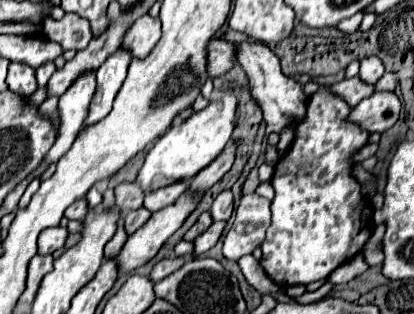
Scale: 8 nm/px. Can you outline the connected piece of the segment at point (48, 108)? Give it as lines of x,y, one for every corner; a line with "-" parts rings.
48,97
42,105
40,105
40,111
48,117
52,117
54,125
58,127
58,113
56,113
56,105
58,105
58,97

